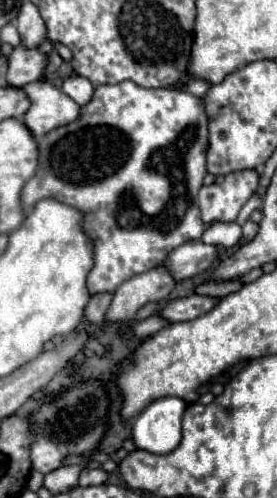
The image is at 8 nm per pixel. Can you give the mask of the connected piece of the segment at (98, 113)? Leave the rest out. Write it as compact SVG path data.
M122 81L116 85L100 85L94 91L94 97L88 105L82 107L80 117L74 123L68 123L64 127L58 127L54 131L50 131L48 135L44 135L38 141L38 149L40 149L40 159L38 159L38 171L36 175L26 183L24 191L22 191L22 207L24 211L30 211L40 199L52 197L58 199L66 205L72 205L80 211L86 213L84 217L84 229L86 233L94 239L94 269L90 271L88 277L88 285L90 285L90 293L104 293L104 291L114 291L120 283L124 283L126 279L144 273L156 265L160 265L166 255L170 255L170 251L174 251L176 247L180 247L184 241L192 241L192 239L200 239L204 233L204 223L200 219L200 209L198 209L198 189L202 187L202 179L206 175L206 149L208 149L208 113L204 107L204 101L184 89L144 89L138 87L132 81Z

